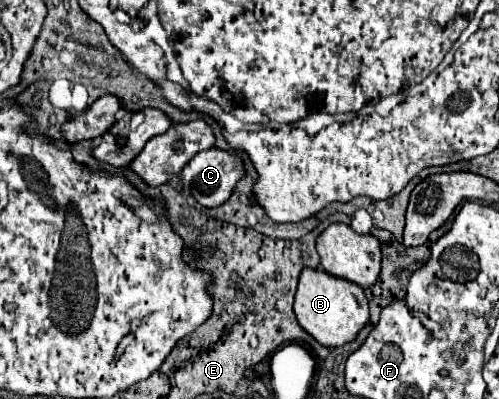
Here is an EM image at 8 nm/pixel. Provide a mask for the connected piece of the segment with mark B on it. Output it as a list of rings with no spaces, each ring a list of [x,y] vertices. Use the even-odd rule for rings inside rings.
[[[303,269],[293,305],[297,323],[323,347],[341,347],[351,343],[369,323],[369,303],[363,289],[351,281],[327,275],[325,271]]]

